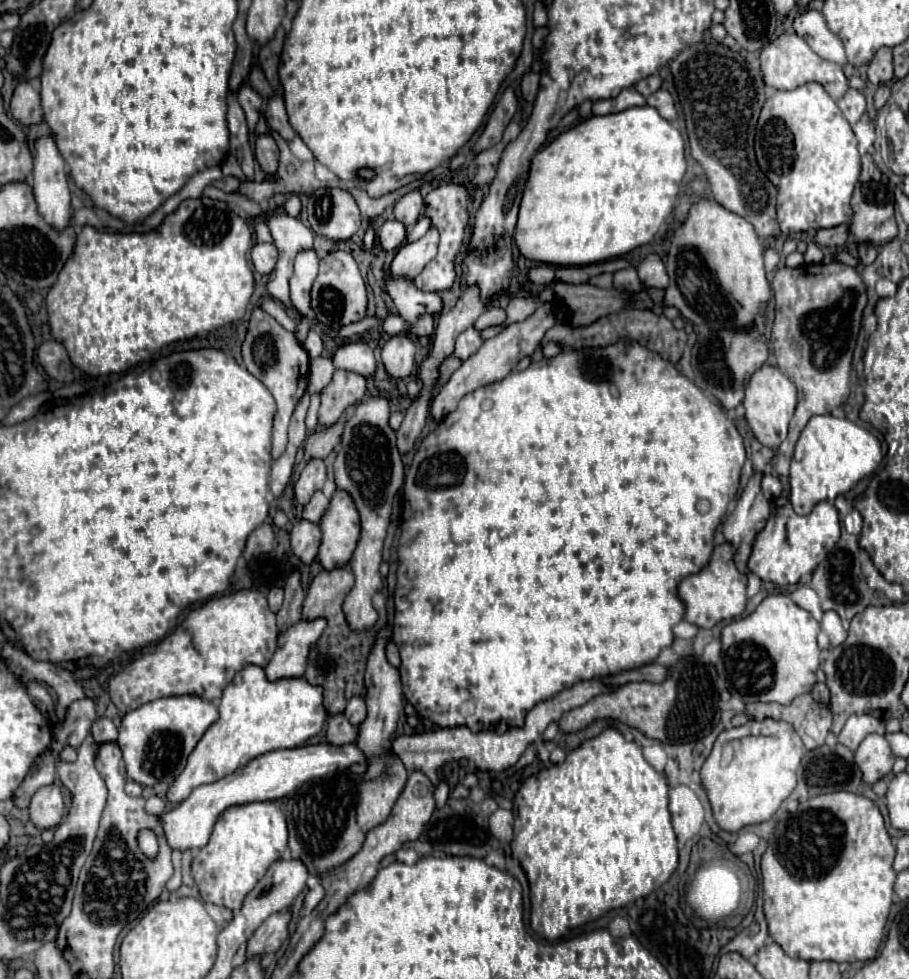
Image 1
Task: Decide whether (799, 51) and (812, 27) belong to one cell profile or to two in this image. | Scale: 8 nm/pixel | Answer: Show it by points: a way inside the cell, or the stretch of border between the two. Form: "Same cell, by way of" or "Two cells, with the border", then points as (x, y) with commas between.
Two cells, with the border (790, 28), (800, 37), (803, 37), (808, 42), (810, 49), (813, 49), (820, 57), (845, 67)

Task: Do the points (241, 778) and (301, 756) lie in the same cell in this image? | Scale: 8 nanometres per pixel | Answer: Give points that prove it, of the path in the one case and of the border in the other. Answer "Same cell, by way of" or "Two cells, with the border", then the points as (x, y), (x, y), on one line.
Same cell, by way of (294, 764)

